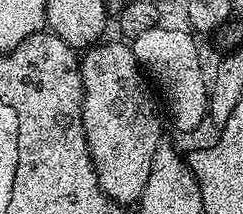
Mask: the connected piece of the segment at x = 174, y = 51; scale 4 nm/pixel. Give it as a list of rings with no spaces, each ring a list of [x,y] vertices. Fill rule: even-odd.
[[[165,24],[148,28],[148,32],[140,32],[140,36],[132,40],[132,49],[139,67],[153,68],[168,88],[172,113],[178,117],[178,123],[180,123],[179,131],[183,131],[186,125],[202,119],[204,96],[200,70],[204,64],[203,61],[198,61],[198,46],[193,40],[195,41],[189,29],[173,30]]]

